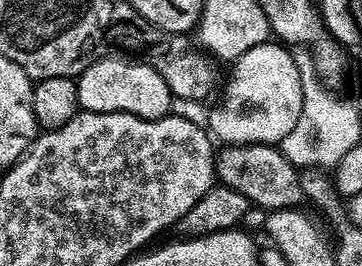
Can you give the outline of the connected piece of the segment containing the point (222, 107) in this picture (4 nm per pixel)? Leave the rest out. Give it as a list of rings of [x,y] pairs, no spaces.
[[[278,42],[256,45],[235,59],[222,96],[208,118],[211,135],[225,145],[277,145],[297,124],[302,108],[301,72],[297,59]]]

